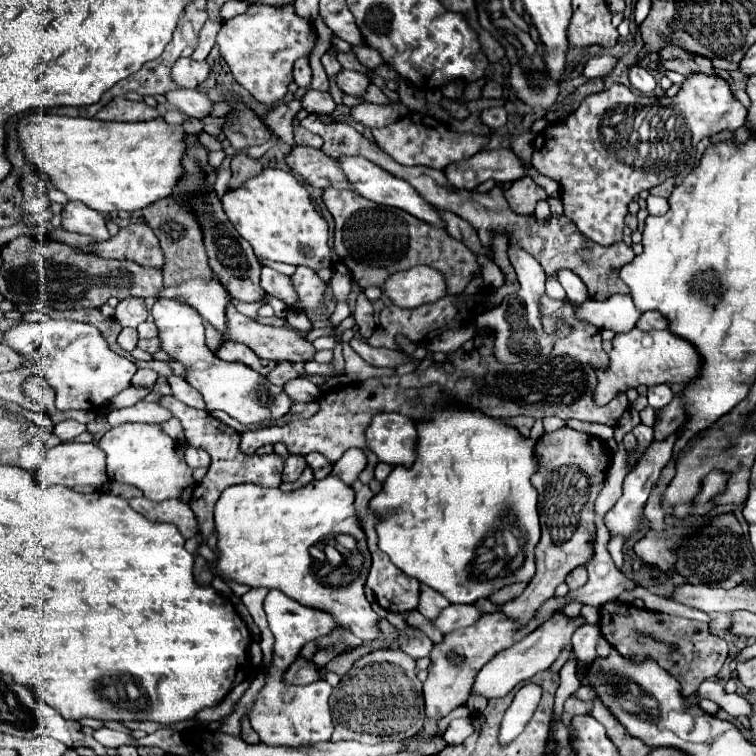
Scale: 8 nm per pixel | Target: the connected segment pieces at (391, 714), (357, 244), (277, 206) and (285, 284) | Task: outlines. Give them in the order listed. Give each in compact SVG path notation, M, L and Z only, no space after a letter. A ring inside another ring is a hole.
M378 649L360 657L330 695L330 711L334 719L334 733L330 741L354 739L360 743L374 743L376 737L382 741L398 741L416 735L422 729L426 715L422 683L414 669L414 659L402 651ZM358 733L370 737L358 737Z
M324 189L324 203L336 221L334 251L362 289L372 285L382 287L392 273L406 271L416 265L430 265L444 273L450 295L462 293L464 287L476 275L480 275L482 267L476 261L476 255L462 241L450 237L444 229L412 217L402 209L372 203L348 189Z
M264 169L262 175L248 179L242 187L226 191L222 205L230 223L252 245L258 257L290 265L306 265L312 271L332 267L328 223L314 209L306 185L292 173L282 169Z
M262 267L260 283L262 283L262 289L268 295L284 301L286 305L294 307L294 303L298 303L298 295L296 295L296 291L292 287L292 279L290 277L286 277L286 275L270 269L270 267Z

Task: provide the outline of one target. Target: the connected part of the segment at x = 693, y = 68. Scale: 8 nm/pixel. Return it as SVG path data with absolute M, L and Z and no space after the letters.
M664 47L660 53L660 65L668 71L676 71L680 75L692 75L692 73L706 73L716 75L712 61L704 59L702 55L694 55L690 51L682 51L680 47Z

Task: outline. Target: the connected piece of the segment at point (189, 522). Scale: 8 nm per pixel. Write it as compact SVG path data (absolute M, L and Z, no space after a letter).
M136 497L130 501L130 507L134 511L142 513L150 521L166 521L166 523L176 525L186 539L190 539L198 533L196 515L192 513L190 505L180 499L168 499L162 503L156 503L146 497Z

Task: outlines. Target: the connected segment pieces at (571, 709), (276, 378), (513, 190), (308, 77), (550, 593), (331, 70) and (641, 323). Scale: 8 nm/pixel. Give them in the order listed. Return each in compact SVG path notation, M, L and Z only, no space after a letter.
M570 695L566 699L566 705L564 705L564 713L562 713L562 723L564 727L568 729L568 737L570 737L570 719L574 715L590 715L592 711L592 701L580 701L576 699L574 695Z
M282 361L282 363L278 363L278 365L276 365L276 369L274 369L274 371L270 371L268 381L270 381L270 383L274 383L274 385L284 387L290 379L296 379L296 377L298 377L298 371L292 367L292 363Z
M528 177L514 181L512 187L508 191L504 191L504 197L506 197L510 209L514 209L518 215L530 215L530 217L534 217L536 203L548 199L546 191Z
M298 59L298 63L294 63L294 81L302 87L308 85L312 81L312 71L308 65L308 59Z
M570 427L544 433L536 441L534 453L538 459L538 471L532 475L532 485L538 491L538 515L542 529L542 537L536 547L536 575L520 597L502 605L502 611L520 623L530 621L536 609L554 597L554 589L564 583L572 569L586 565L592 559L592 545L588 539L590 533L596 531L594 501L604 487L612 457L610 449L600 439Z
M326 51L324 55L322 55L322 65L324 65L324 69L326 69L326 73L328 73L328 77L334 81L334 75L338 73L338 71L342 71L342 65L336 61L336 55L332 55L330 51Z
M646 311L642 313L642 317L636 323L638 329L642 331L652 331L652 329L666 329L668 321L658 313L658 311Z

